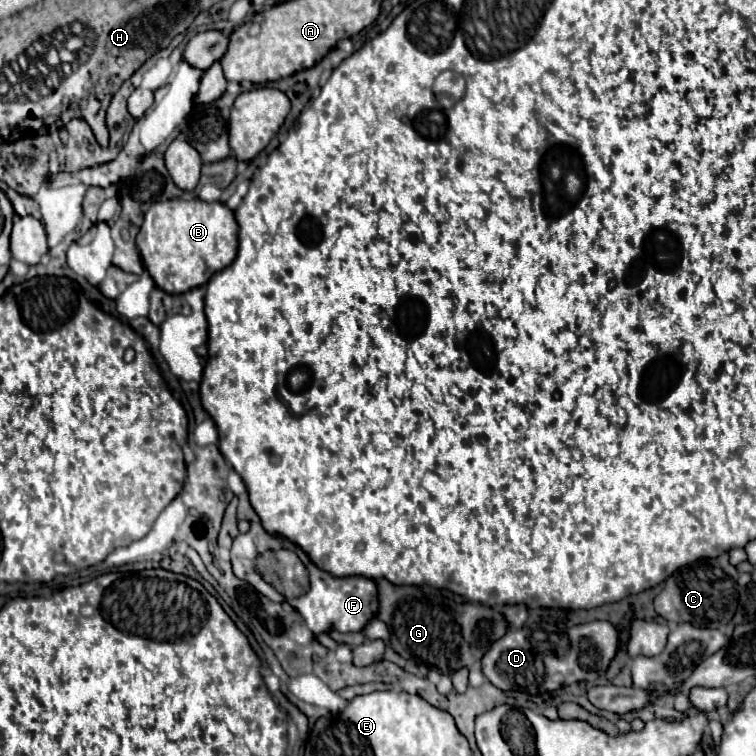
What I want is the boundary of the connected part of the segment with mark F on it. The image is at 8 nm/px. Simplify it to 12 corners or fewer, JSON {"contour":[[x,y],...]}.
{"contour":[[299,548],[311,590],[293,608],[313,634],[377,616],[371,578],[335,578]]}

